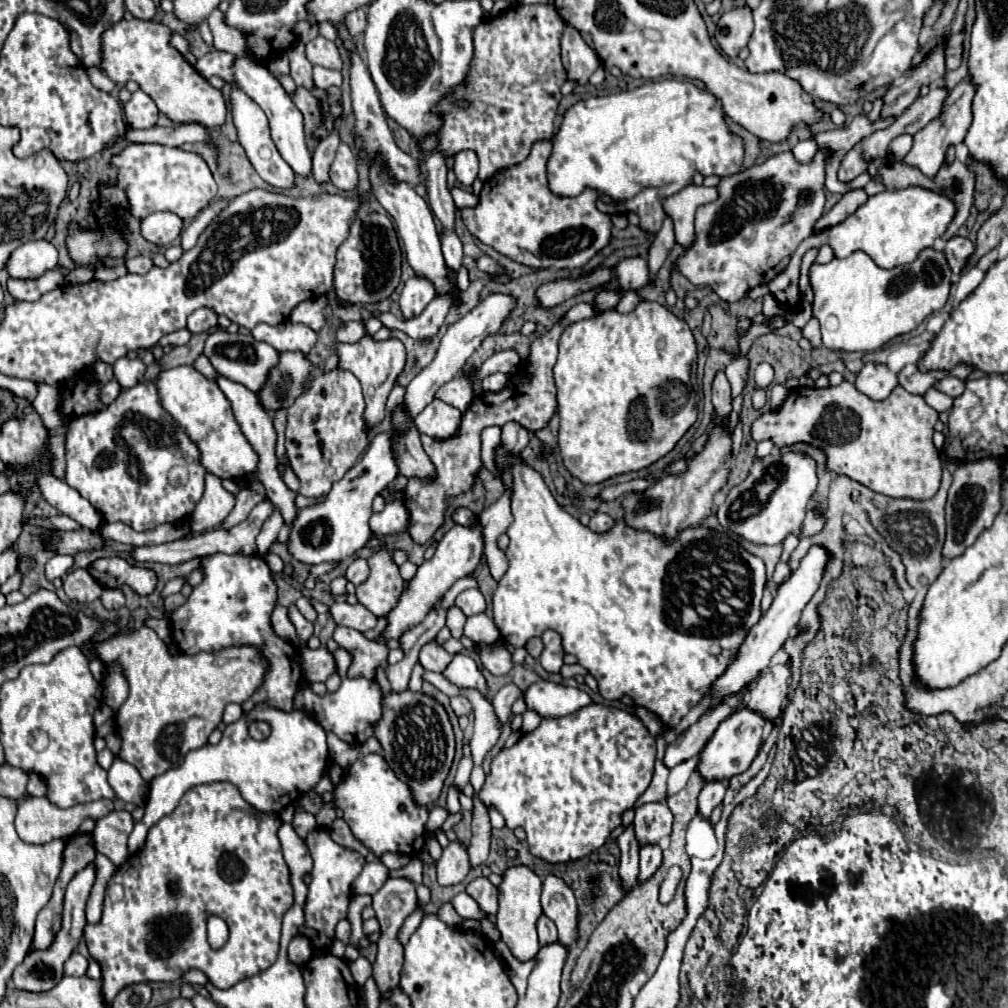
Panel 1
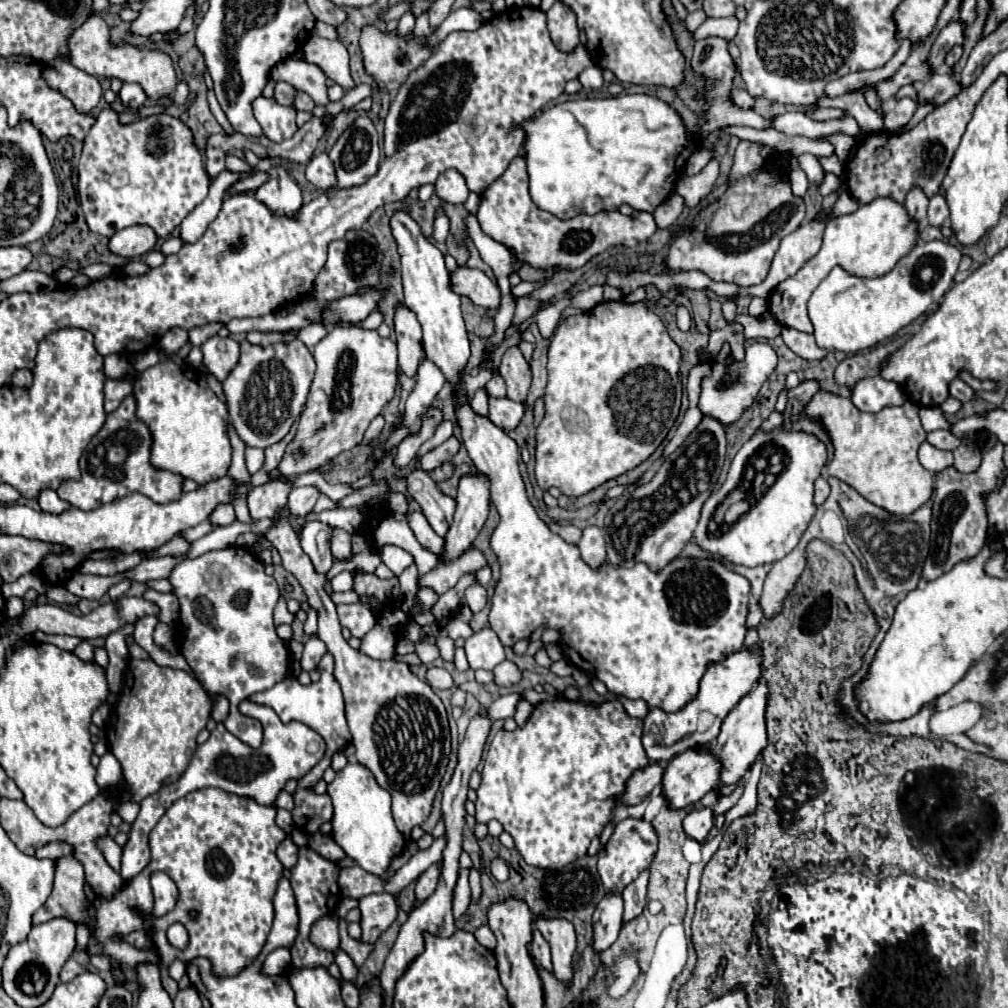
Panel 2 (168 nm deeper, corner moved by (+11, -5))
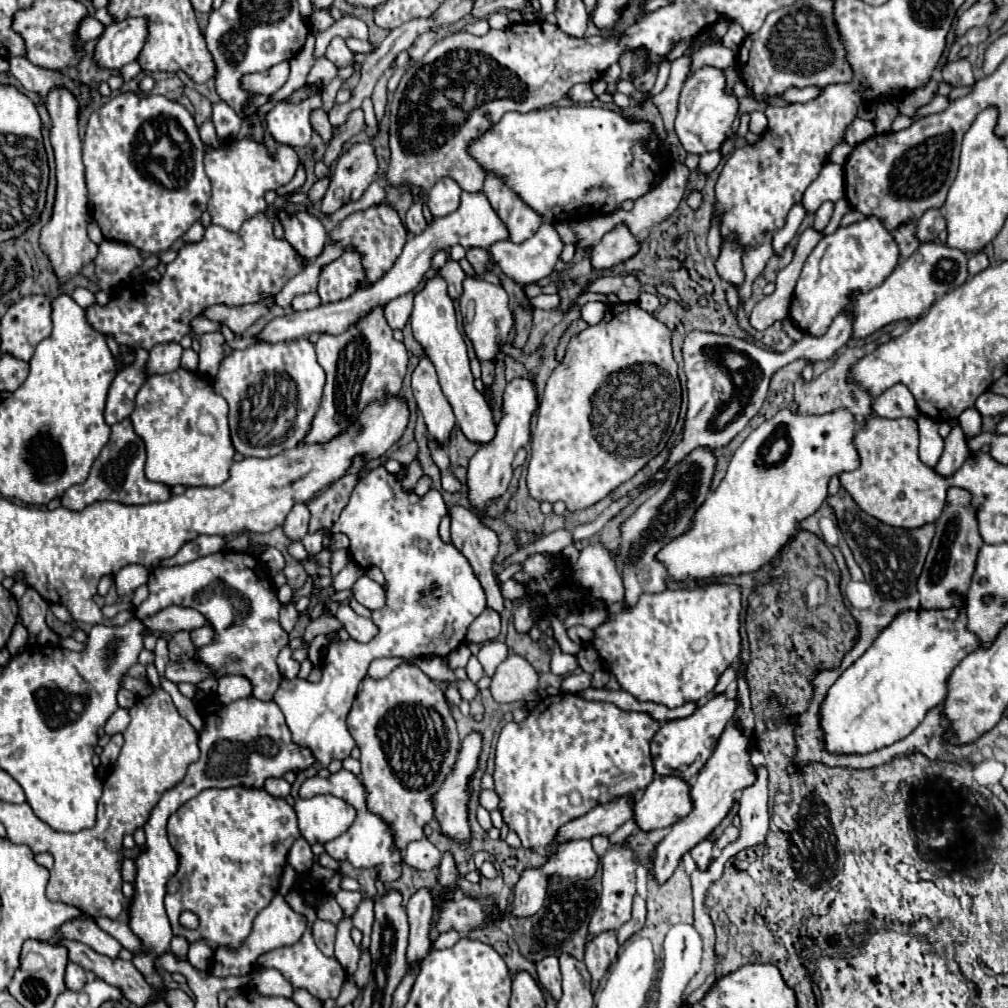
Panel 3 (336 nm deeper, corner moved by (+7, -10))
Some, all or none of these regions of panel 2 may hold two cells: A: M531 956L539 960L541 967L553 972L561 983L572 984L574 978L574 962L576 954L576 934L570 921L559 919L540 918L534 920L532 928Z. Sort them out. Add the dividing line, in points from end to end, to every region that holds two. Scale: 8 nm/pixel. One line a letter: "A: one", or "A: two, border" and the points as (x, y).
A: two, border (533, 927), (538, 930), (549, 945), (552, 971)

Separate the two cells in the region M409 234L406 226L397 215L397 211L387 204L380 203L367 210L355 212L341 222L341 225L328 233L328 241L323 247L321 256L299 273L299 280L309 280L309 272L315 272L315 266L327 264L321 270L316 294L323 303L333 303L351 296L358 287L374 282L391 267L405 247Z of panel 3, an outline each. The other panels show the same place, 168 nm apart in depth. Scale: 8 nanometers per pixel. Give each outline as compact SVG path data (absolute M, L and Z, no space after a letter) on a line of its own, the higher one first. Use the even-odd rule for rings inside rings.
M380 203L369 207L367 210L355 212L341 222L341 225L328 233L328 241L323 247L321 256L313 262L308 261L307 267L299 273L299 280L309 280L309 272L315 272L315 266L319 264L330 264L338 258L347 247L357 249L362 254L363 267L365 268L365 283L374 282L391 267L400 256L402 248L405 247L409 234L406 226L397 215L397 211L387 204Z
M347 247L338 258L321 270L316 294L321 297L323 303L338 302L356 292L358 287L365 284L365 278L365 268L363 267L361 252Z

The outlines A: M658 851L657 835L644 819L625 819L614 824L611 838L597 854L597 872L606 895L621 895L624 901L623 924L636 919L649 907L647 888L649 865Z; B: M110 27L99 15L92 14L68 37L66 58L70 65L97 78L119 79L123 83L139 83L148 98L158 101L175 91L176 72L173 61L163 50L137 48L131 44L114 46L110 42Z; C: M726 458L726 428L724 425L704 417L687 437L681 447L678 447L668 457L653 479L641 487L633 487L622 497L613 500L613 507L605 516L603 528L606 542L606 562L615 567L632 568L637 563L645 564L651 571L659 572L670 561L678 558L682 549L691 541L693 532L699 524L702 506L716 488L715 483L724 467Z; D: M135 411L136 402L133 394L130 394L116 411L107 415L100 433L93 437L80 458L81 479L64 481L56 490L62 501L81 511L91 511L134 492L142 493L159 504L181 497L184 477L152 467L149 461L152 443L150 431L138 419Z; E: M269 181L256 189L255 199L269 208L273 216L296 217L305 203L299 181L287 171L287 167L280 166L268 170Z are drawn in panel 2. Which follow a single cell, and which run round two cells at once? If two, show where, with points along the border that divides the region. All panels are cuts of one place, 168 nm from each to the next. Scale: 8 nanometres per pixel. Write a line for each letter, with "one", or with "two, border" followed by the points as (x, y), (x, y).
A: two, border (647, 870), (645, 869), (633, 880), (623, 890), (622, 894)
B: one
C: one
D: one
E: one

